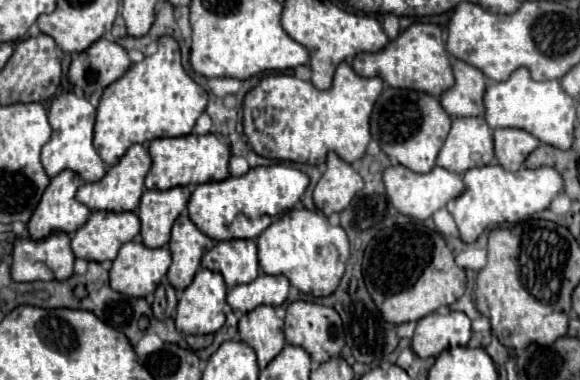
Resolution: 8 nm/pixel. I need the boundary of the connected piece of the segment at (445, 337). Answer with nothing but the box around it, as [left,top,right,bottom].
[412,312,470,358]

